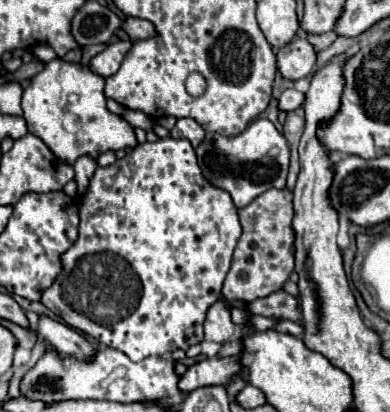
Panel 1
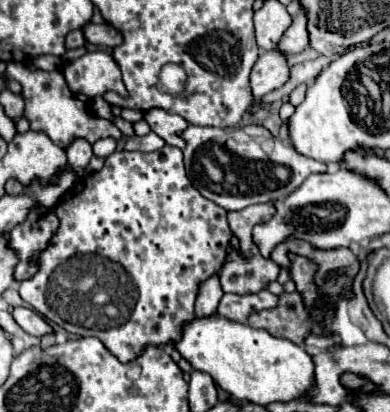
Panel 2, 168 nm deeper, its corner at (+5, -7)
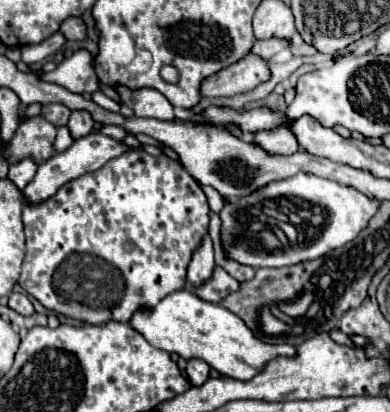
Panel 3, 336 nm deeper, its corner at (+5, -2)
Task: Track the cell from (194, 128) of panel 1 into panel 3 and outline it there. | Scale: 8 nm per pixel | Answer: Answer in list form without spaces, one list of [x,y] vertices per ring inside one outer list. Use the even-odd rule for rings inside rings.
[[[115,84],[113,90],[119,94],[121,104],[129,106],[137,118],[157,118],[157,120],[173,120],[175,112],[171,102],[153,88],[127,88],[123,84]]]

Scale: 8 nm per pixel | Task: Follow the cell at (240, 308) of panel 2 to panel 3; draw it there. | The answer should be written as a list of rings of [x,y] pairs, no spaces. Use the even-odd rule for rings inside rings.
[[[215,266],[213,276],[199,286],[191,286],[191,290],[201,300],[217,304],[217,302],[221,302],[221,298],[225,298],[225,294],[231,294],[233,290],[237,290],[237,286],[239,286],[239,282],[233,276],[229,276],[221,266]]]

